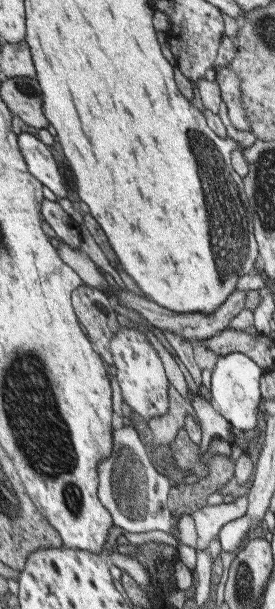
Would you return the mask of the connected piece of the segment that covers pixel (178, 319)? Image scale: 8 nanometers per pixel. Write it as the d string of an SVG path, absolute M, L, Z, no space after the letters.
M122 289L115 290L115 297L117 301L114 303L119 303L121 306L129 308L147 320L147 322L153 327L161 331L170 331L173 335L177 337L182 337L189 341L203 341L219 333L229 326L229 322L240 310L244 309L244 299L245 291L240 289L235 289L231 294L228 295L227 301L215 312L207 315L201 315L198 313L177 313L163 307L160 307L155 302L149 300L148 298L137 296L130 291L123 291Z

